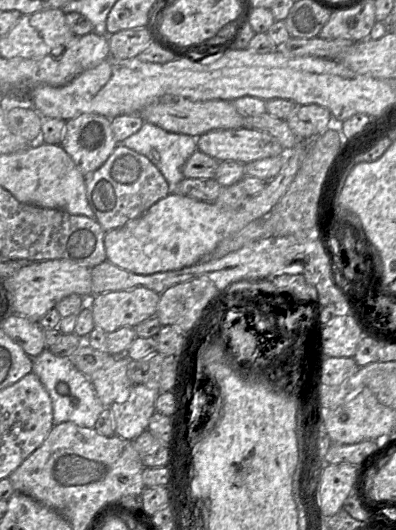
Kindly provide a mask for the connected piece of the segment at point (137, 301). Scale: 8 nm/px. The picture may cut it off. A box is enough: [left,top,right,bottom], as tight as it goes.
[88,287,160,333]

